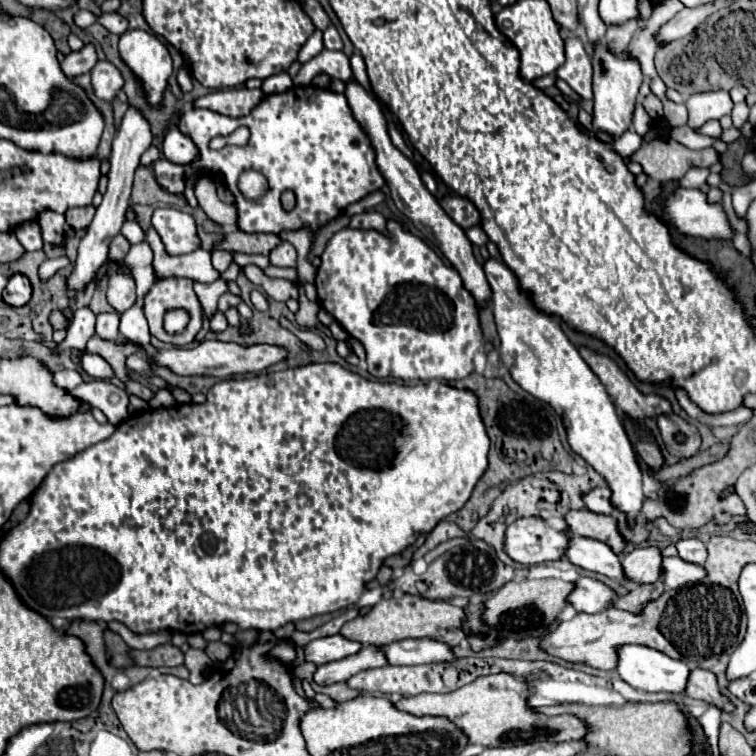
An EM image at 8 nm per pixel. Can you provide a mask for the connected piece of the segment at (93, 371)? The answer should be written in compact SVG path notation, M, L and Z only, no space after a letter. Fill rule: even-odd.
M85 352L83 360L81 360L81 366L83 366L83 370L91 378L97 378L97 380L109 380L109 378L113 378L113 368L101 356L97 356L97 354Z

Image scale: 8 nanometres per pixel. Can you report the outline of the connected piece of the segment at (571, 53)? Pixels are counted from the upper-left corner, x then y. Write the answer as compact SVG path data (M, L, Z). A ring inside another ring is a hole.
M579 36L565 38L565 54L567 54L567 60L563 66L557 68L555 74L559 78L563 78L581 98L591 100L591 96L593 96L593 92L591 92L593 68L591 68L589 54L585 52Z

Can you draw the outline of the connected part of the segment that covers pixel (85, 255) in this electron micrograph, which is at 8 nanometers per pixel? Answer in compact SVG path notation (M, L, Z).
M129 108L127 114L123 116L121 128L113 140L113 150L111 150L111 168L109 168L109 186L107 192L103 194L103 202L97 208L97 214L91 222L91 226L87 228L85 238L79 244L79 254L73 266L73 272L67 276L67 286L73 292L83 292L87 288L89 282L93 282L97 278L97 270L107 262L107 250L109 250L109 242L113 236L119 234L123 222L125 222L125 212L129 208L129 196L131 196L131 186L133 186L133 174L139 166L139 158L141 154L151 146L151 130L147 120L135 110Z

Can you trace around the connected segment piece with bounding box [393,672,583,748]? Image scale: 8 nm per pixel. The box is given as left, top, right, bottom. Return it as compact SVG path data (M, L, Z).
M489 674L479 676L471 684L461 686L449 694L417 694L403 696L393 706L413 716L445 716L449 718L467 738L469 744L479 744L487 748L495 746L519 746L527 742L569 742L583 736L583 728L571 720L571 716L545 716L535 714L527 706L527 682L515 680L511 674Z

